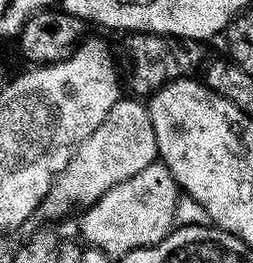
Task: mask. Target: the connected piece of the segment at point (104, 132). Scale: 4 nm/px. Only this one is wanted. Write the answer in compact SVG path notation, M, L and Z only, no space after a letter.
M121 97L106 113L106 121L82 141L74 157L52 182L52 188L40 202L39 214L48 219L60 219L67 211L83 209L98 201L114 185L142 173L146 165L157 162L158 141L154 141L154 125L150 125L147 106L139 98Z

